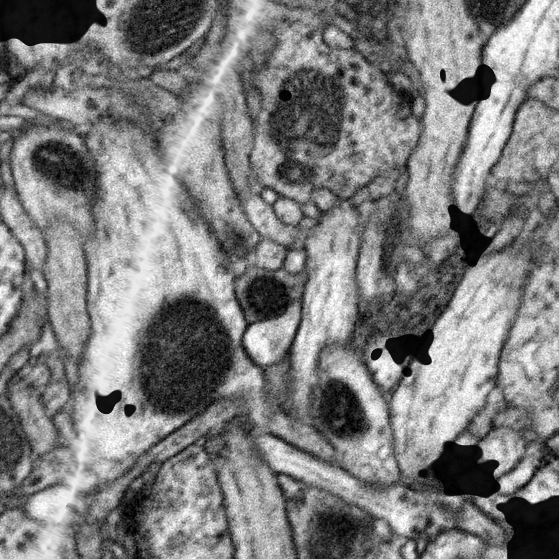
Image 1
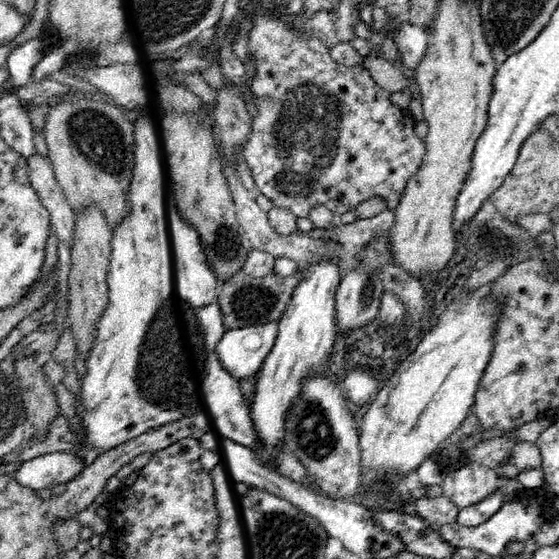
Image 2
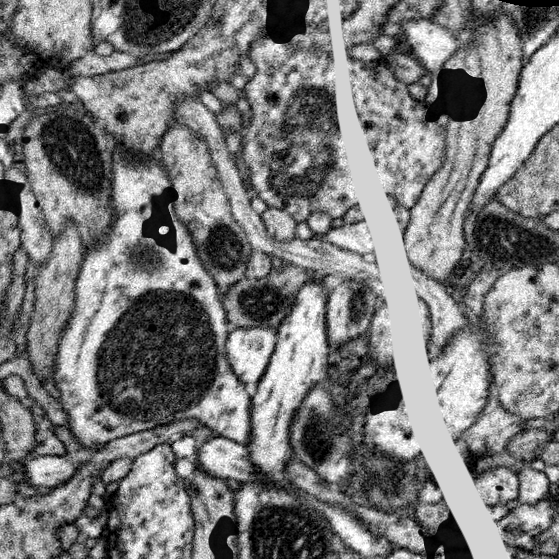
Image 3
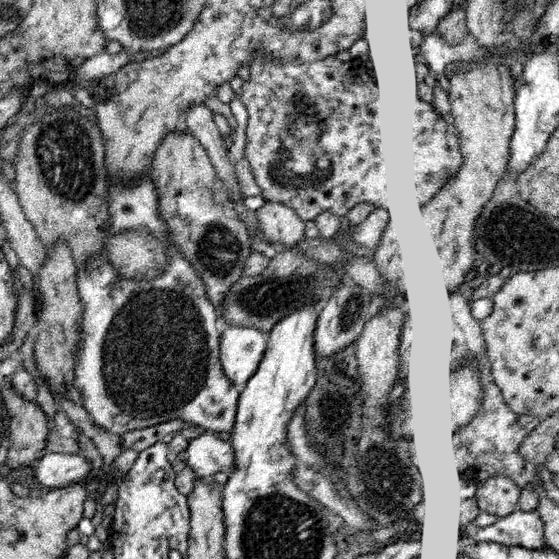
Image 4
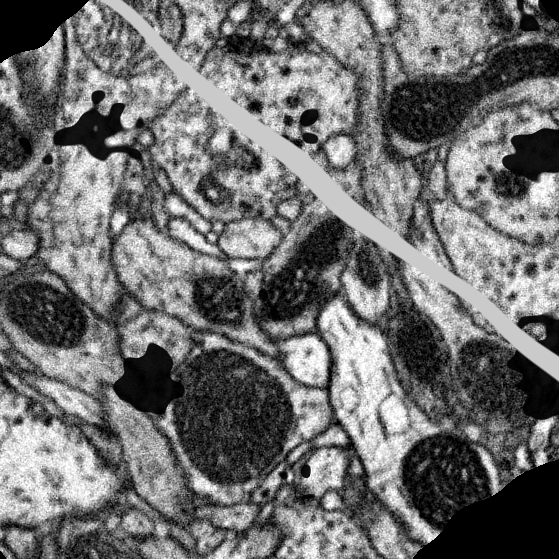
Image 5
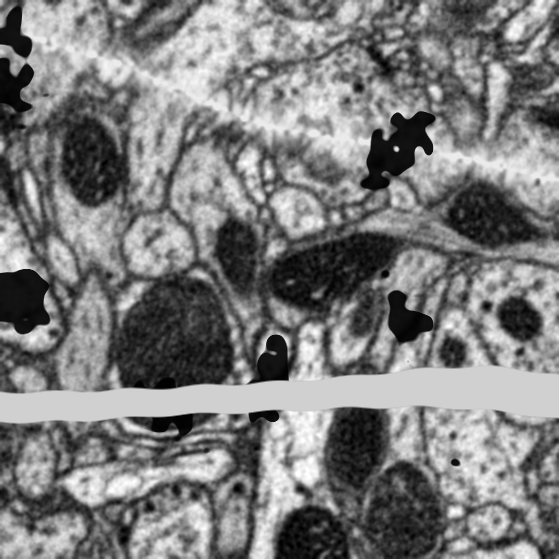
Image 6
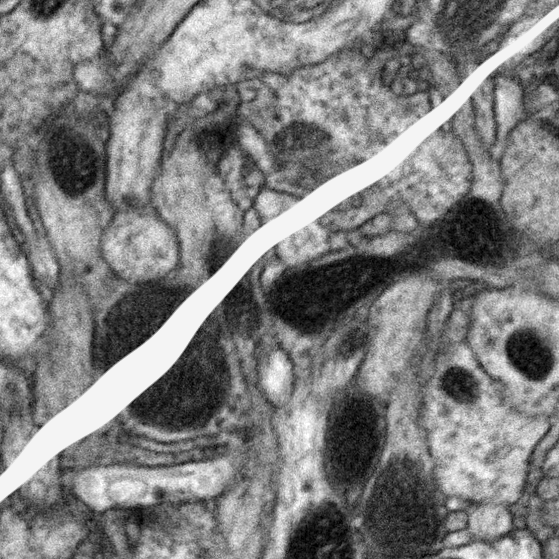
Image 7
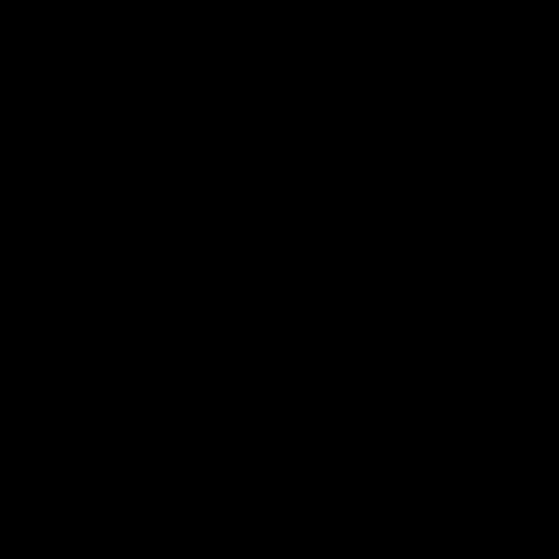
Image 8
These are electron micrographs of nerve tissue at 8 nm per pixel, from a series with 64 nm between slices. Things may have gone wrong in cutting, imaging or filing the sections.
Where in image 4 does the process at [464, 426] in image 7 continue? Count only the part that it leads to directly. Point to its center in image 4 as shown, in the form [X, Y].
[489, 446]

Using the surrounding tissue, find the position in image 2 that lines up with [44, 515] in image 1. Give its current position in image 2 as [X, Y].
[28, 482]

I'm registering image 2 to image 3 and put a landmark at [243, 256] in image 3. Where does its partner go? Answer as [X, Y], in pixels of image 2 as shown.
[243, 255]

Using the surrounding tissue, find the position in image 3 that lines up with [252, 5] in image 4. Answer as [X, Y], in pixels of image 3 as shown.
[259, 8]

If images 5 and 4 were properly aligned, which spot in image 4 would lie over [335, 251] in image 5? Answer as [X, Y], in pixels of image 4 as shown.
[334, 289]

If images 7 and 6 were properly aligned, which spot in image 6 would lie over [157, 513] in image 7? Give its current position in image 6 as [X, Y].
[151, 503]

